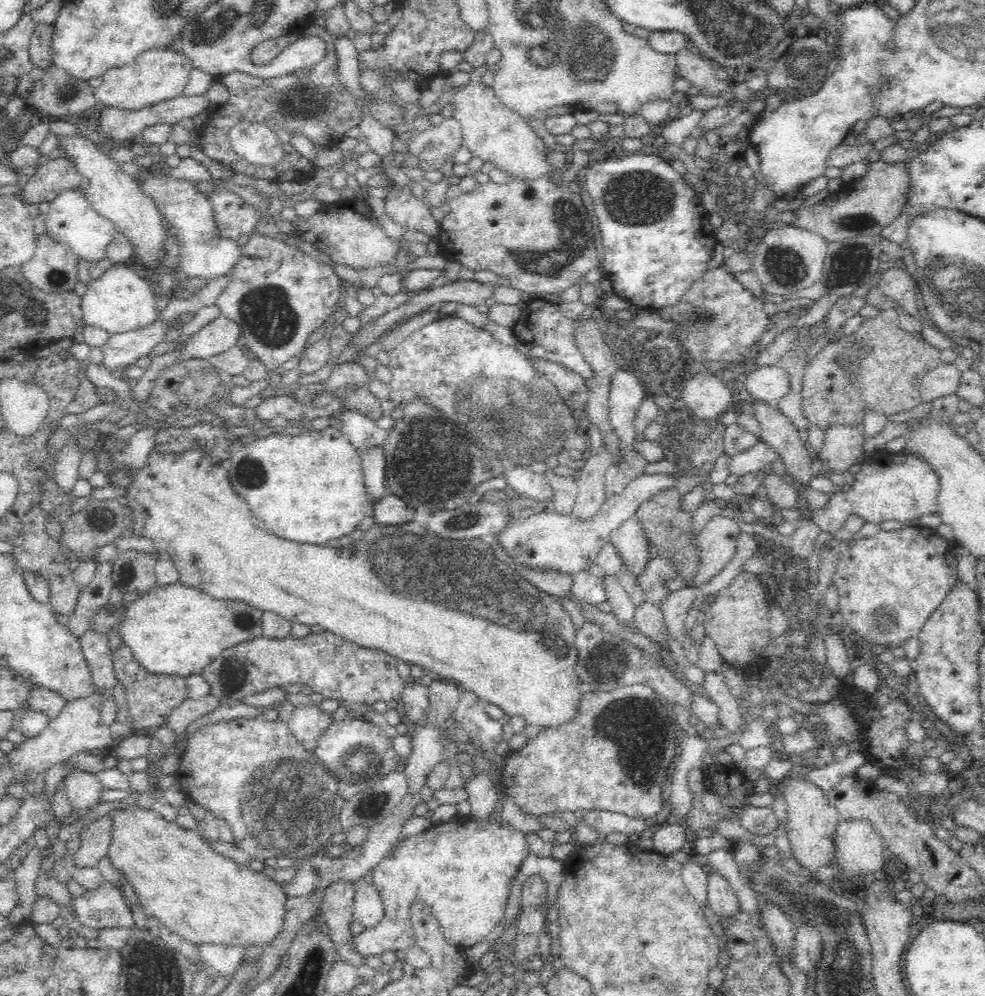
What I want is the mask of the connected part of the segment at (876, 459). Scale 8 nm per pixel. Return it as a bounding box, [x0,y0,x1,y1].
[812,450,938,536]

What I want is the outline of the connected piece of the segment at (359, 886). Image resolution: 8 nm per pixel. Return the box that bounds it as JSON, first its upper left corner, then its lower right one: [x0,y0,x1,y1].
[352,874,384,930]

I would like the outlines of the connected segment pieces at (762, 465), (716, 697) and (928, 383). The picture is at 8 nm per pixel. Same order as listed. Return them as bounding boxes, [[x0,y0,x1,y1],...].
[[724,440,778,476],[704,674,742,736],[920,362,962,402]]

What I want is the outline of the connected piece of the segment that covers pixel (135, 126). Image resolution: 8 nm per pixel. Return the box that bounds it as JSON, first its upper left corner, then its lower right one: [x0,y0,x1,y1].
[98,96,208,144]

